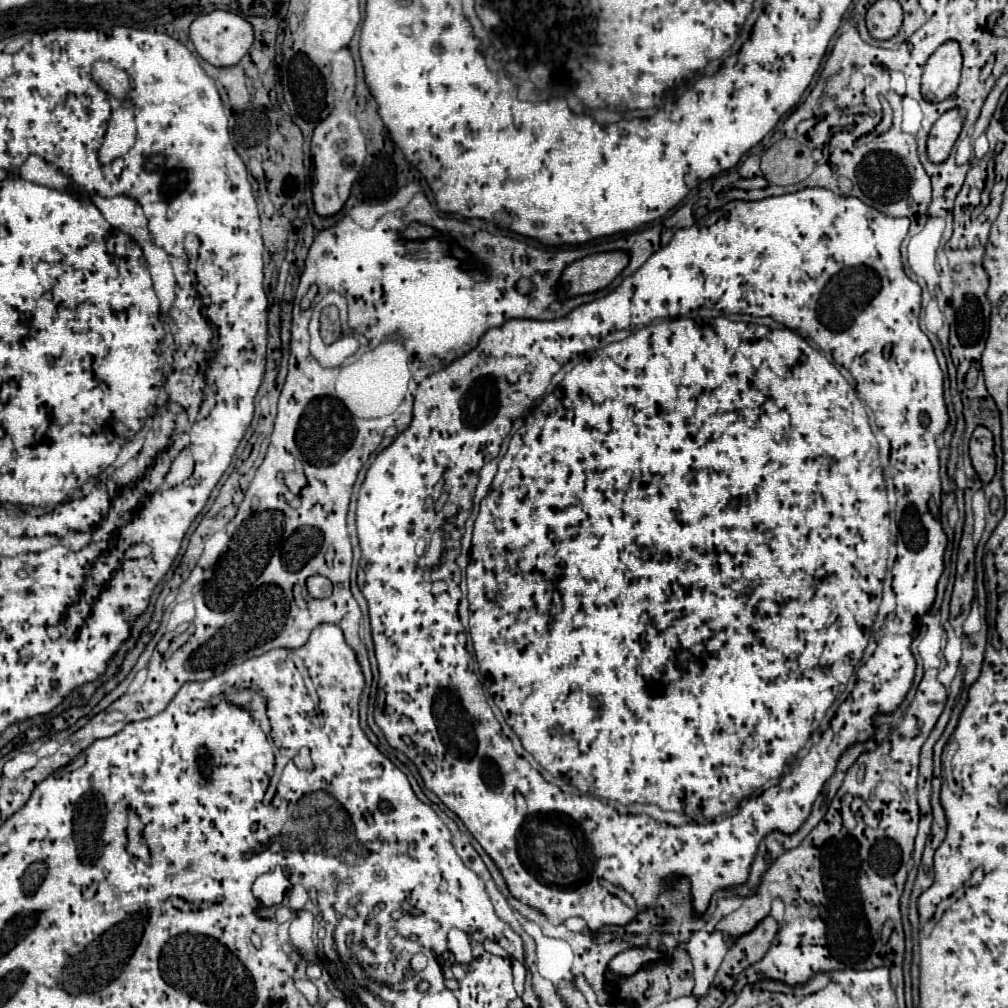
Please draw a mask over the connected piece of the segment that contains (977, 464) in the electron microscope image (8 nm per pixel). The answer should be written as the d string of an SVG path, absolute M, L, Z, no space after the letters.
M977 427L973 431L971 437L971 445L969 445L969 455L973 461L973 467L979 475L979 479L983 481L983 485L987 485L993 475L995 475L995 451L993 451L993 435L989 429L985 427Z

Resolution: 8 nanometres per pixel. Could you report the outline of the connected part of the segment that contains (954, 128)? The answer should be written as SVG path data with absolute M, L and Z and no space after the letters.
M951 109L951 111L943 113L935 121L935 125L929 133L929 139L927 139L929 161L943 163L949 157L959 133L961 133L961 127L963 127L963 121L961 121L957 109Z

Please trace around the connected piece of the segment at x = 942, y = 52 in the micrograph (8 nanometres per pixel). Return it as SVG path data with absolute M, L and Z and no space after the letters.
M955 41L941 45L927 61L921 79L921 95L925 101L939 103L953 95L961 75L961 49Z

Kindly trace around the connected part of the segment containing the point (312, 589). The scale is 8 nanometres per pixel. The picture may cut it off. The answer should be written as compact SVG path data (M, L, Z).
M313 575L307 579L307 591L311 597L329 597L332 590L331 581L323 575Z

